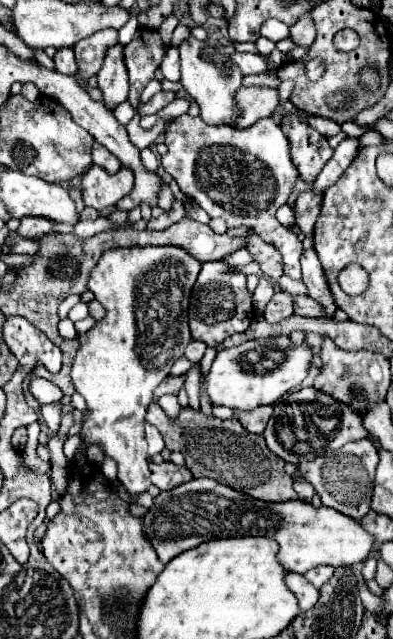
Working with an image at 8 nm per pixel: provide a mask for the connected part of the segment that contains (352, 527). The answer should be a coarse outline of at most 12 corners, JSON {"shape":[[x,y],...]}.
{"shape":[[208,477],[160,491],[142,519],[162,563],[260,535],[306,573],[366,559],[358,521],[266,503]]}

